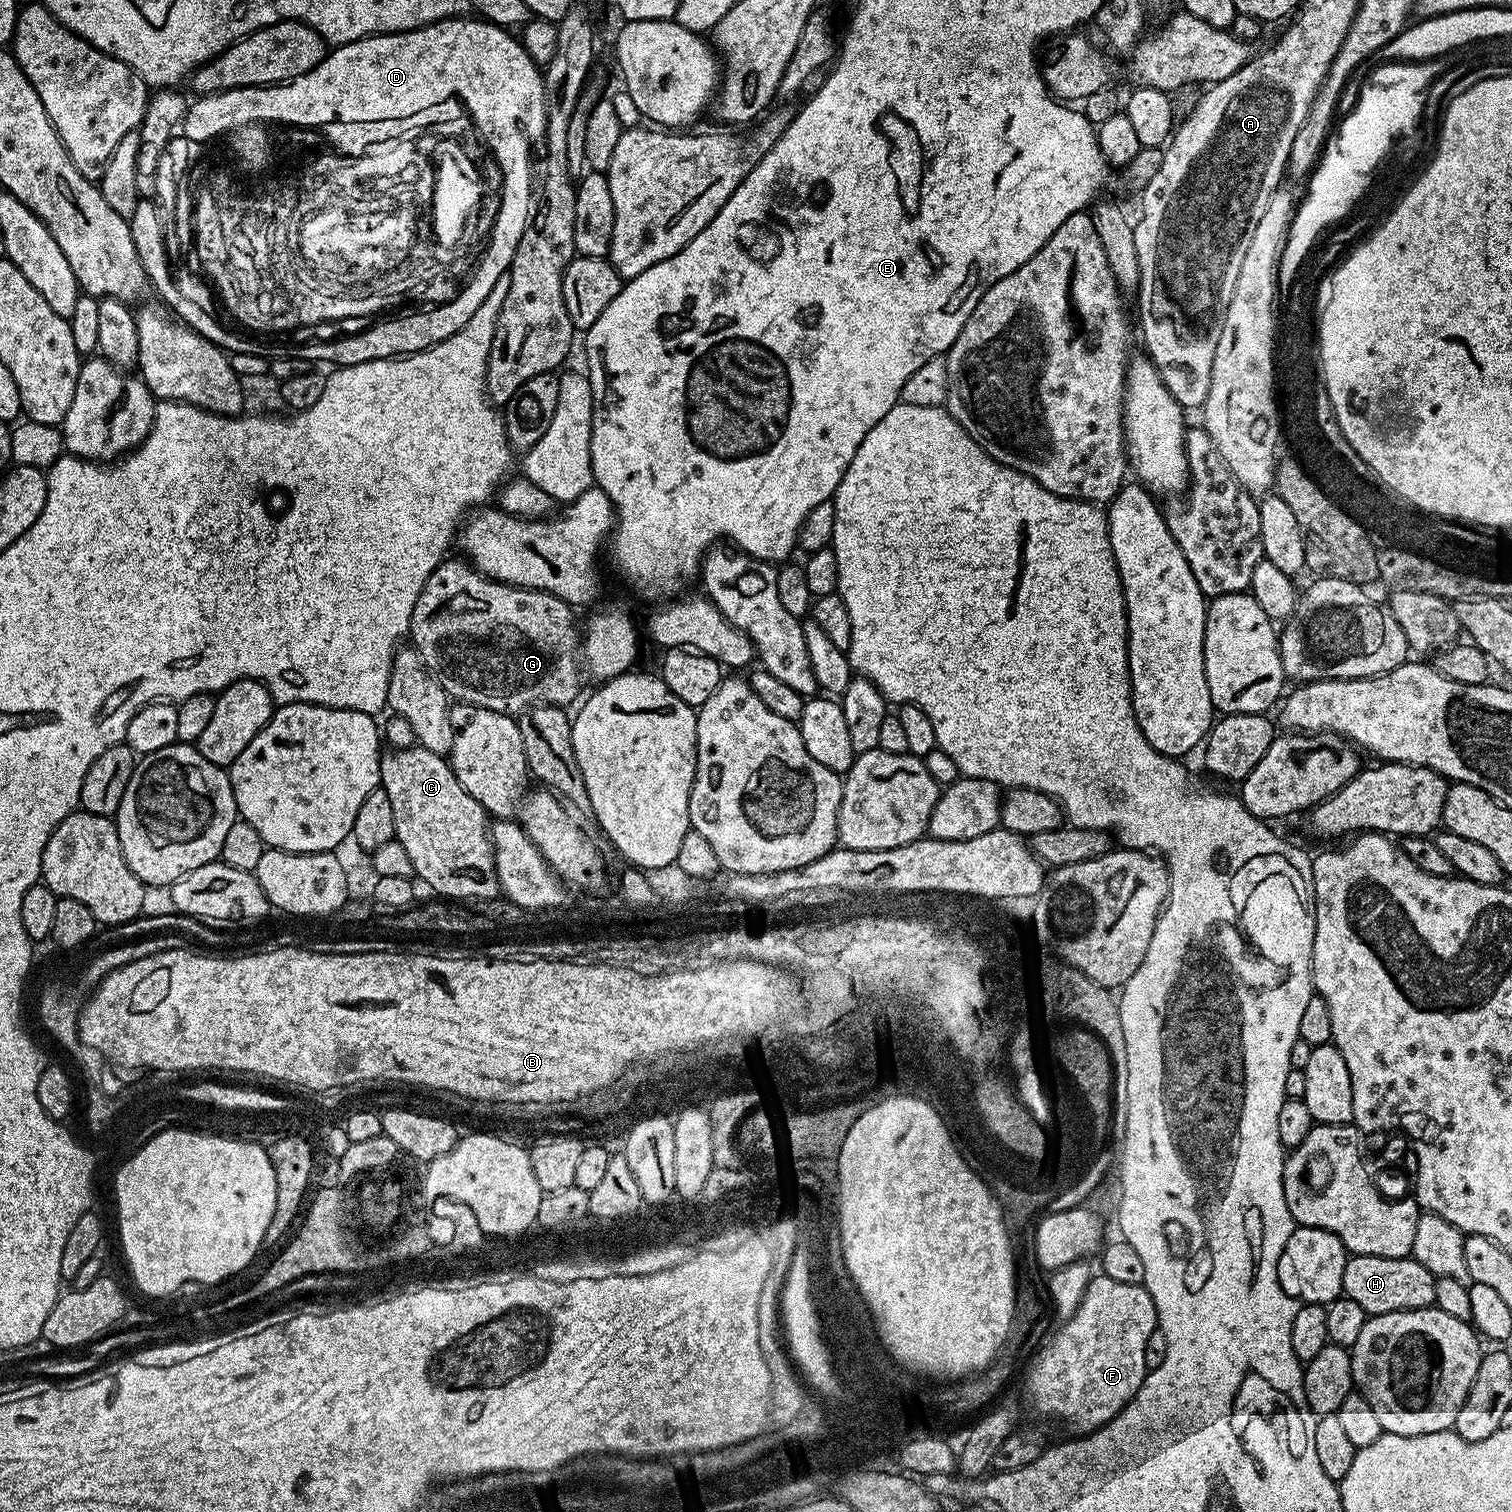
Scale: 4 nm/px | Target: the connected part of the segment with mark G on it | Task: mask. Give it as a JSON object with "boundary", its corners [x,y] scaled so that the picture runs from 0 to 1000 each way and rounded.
{"boundary":[[[294,369],[284,380],[284,382],[282,382],[282,388],[279,388],[279,393],[276,393],[276,398],[274,398],[274,403],[270,412],[270,421],[271,424],[272,423],[272,428],[275,430],[291,454],[294,456],[300,464],[319,467],[321,470],[327,471],[333,471],[339,475],[358,466],[376,467],[376,465],[384,458],[384,450],[381,446],[385,444],[384,440],[382,438],[382,413],[381,415],[381,407],[378,405],[380,405],[379,400],[375,399],[372,396],[363,392],[357,392],[355,389],[343,389],[341,386],[331,386],[331,384],[325,384],[323,381],[313,376],[309,370],[299,370]]]}

